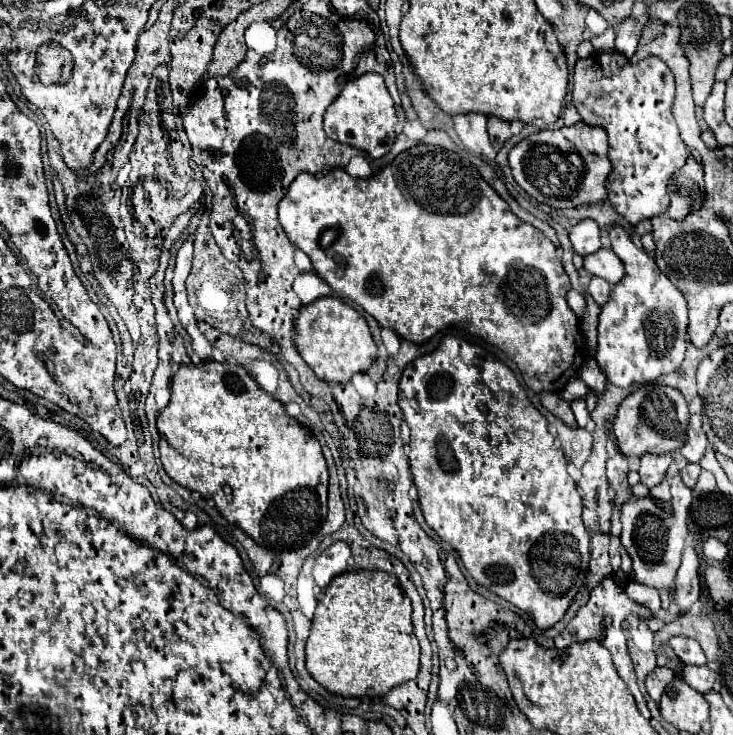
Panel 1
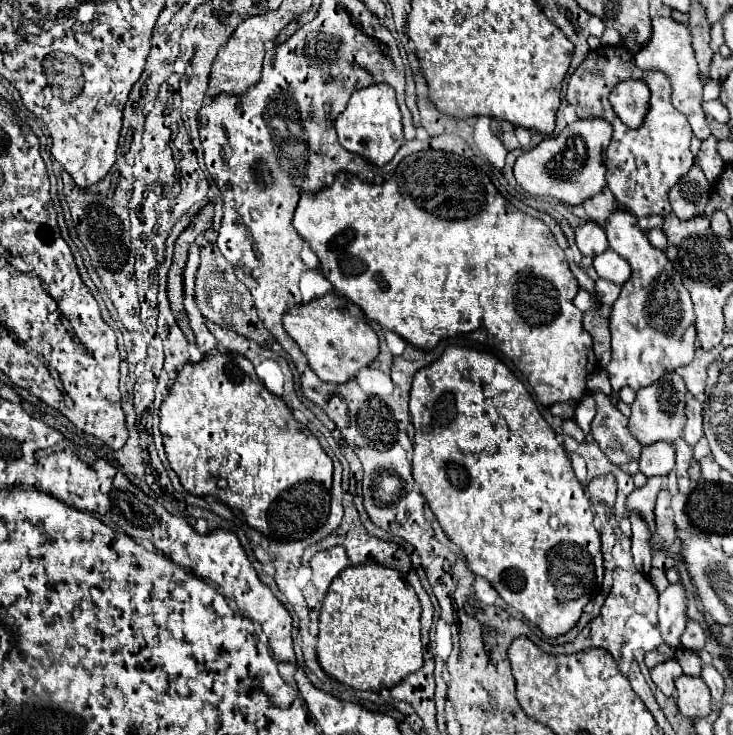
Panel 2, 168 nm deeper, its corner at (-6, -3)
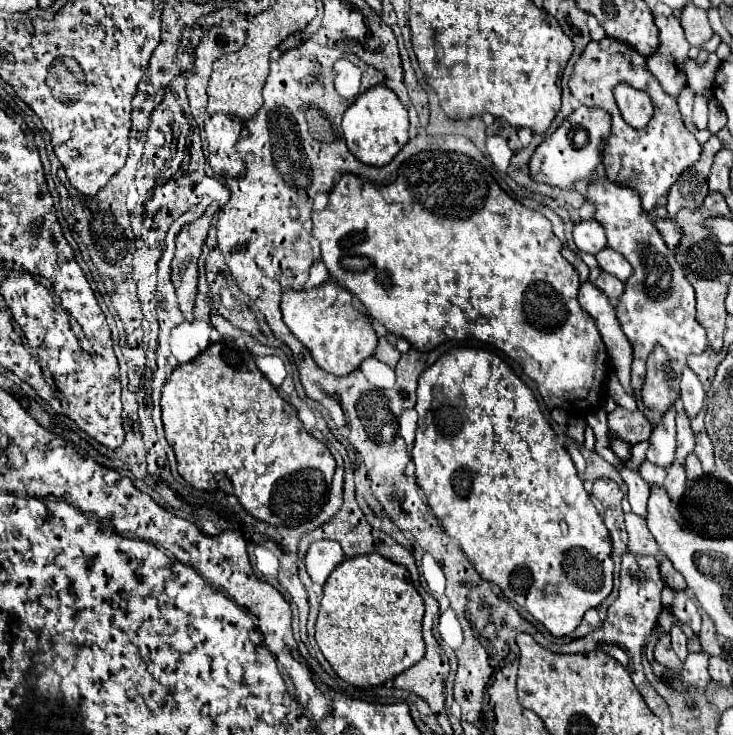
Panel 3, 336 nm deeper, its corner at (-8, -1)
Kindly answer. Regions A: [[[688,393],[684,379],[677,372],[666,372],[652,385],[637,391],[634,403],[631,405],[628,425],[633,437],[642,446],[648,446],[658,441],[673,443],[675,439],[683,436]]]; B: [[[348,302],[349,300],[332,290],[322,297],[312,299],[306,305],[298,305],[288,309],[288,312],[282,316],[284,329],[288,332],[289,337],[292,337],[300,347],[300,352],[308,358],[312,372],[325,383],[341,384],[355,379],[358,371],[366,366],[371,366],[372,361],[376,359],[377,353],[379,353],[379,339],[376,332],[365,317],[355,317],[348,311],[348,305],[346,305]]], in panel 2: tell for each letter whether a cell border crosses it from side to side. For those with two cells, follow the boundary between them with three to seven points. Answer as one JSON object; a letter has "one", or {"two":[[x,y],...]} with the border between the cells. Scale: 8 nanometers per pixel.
{"A":"one","B":"one"}

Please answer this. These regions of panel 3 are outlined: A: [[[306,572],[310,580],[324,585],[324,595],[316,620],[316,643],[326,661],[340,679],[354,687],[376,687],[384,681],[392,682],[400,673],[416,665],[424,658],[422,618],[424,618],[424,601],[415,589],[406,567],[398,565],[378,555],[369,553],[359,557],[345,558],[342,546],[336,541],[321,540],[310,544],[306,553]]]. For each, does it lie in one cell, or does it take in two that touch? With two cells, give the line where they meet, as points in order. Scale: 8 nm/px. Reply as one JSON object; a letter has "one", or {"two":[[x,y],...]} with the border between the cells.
{"A":{"two":[[344,557],[330,573],[324,585]]}}

